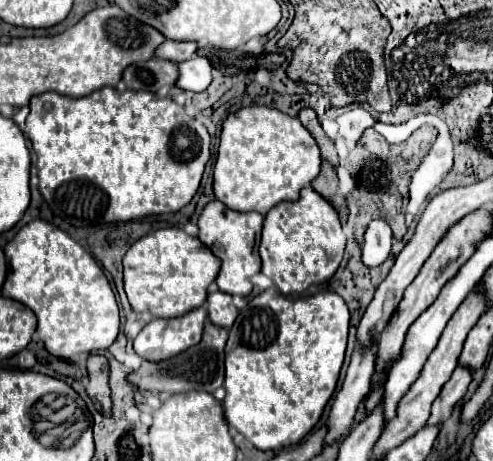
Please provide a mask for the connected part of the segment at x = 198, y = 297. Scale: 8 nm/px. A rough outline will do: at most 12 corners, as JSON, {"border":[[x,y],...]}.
{"border":[[167,227],[125,253],[133,311],[201,307],[221,261]]}

